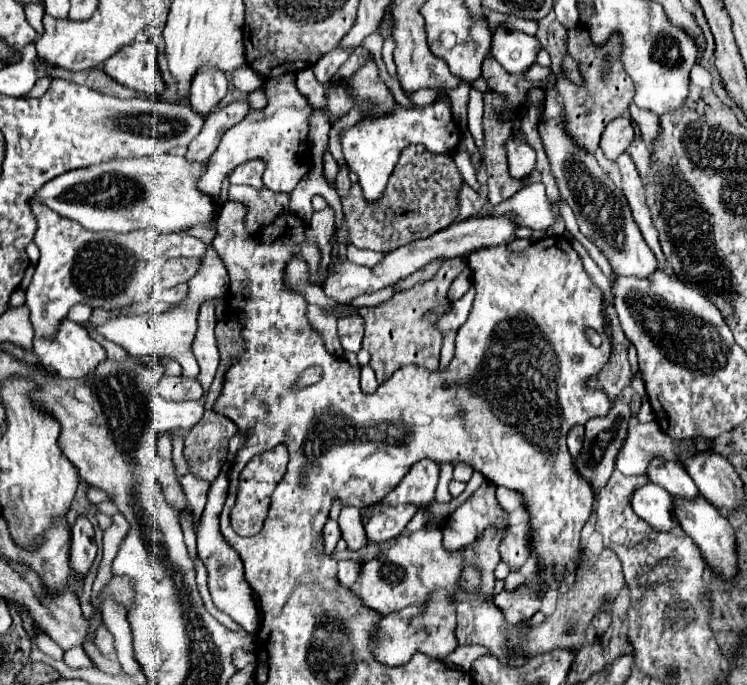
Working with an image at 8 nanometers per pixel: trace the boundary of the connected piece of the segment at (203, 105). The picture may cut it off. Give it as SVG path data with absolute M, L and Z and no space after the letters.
M202 68L192 78L190 86L190 102L198 114L208 114L224 96L226 96L228 80L224 72L216 72L216 68Z

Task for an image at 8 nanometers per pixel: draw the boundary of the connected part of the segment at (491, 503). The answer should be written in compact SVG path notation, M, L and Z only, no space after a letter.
M484 482L460 508L450 514L442 526L444 534L444 548L454 552L468 544L472 544L490 524L498 522L504 524L500 518L498 500L496 500L496 486Z

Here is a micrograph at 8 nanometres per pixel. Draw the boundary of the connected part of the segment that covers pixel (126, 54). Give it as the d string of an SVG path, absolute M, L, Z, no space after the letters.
M139 33L130 46L120 48L110 60L106 60L104 72L116 82L134 88L144 94L162 94L166 84L158 68L158 50L150 41L148 33Z

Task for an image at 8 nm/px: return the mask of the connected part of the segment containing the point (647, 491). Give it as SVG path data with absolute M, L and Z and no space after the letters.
M646 484L644 488L636 490L632 496L632 508L658 532L672 532L678 528L676 514L672 512L672 496L656 484Z

